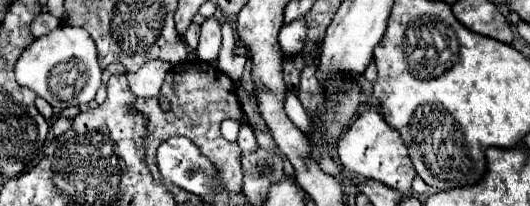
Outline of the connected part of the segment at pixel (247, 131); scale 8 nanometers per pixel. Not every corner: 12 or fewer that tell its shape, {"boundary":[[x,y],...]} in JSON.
{"boundary":[[250,125],[240,127],[238,145],[244,153],[256,151],[258,143]]}

